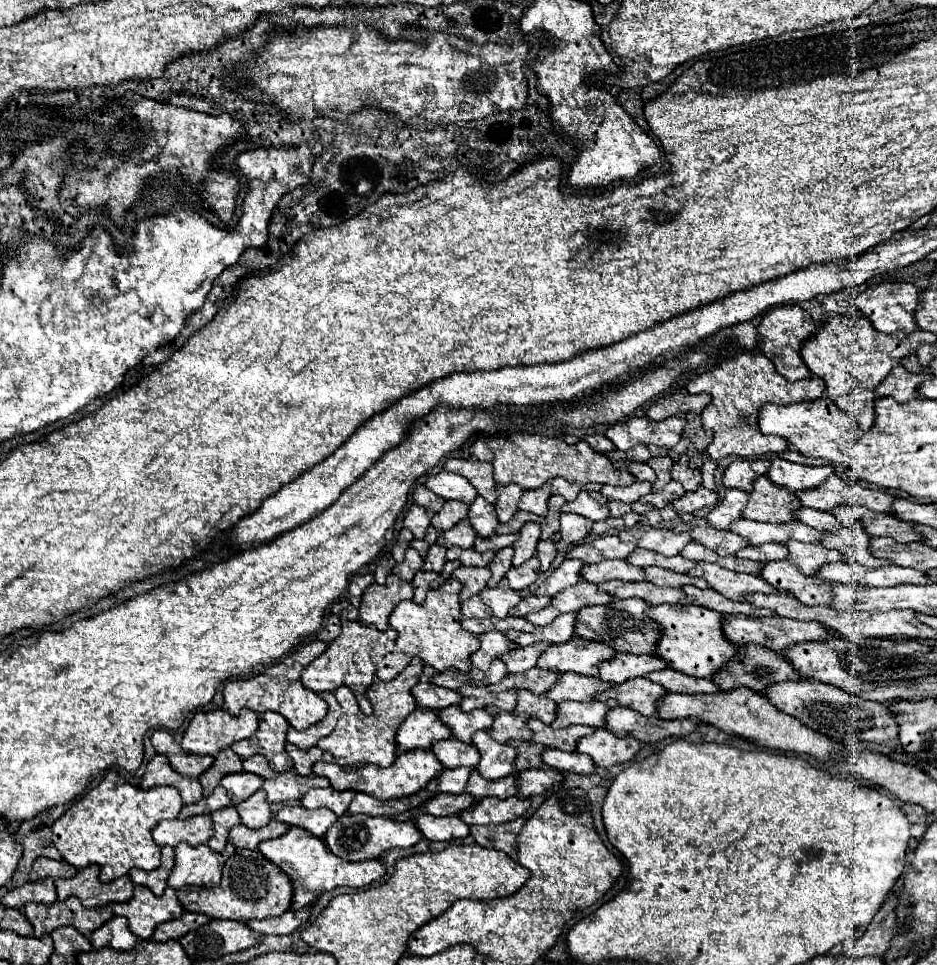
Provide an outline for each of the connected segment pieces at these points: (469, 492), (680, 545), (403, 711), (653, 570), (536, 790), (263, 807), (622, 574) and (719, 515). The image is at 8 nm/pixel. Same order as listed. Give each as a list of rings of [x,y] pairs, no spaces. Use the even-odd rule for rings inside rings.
[[[440,471],[436,475],[430,475],[426,479],[426,487],[430,491],[434,491],[436,495],[454,501],[462,501],[466,505],[470,505],[476,499],[476,489],[472,489],[472,485],[466,481],[466,477],[460,477],[458,473],[452,471]]]
[[[650,529],[650,531],[640,531],[636,545],[648,551],[656,551],[666,557],[680,555],[686,543],[690,543],[692,537],[688,533],[674,533],[670,529]]]
[[[416,657],[410,661],[410,665],[388,683],[374,681],[368,689],[368,699],[374,707],[372,715],[364,715],[356,703],[354,693],[348,687],[338,687],[334,691],[338,703],[342,705],[342,715],[338,719],[336,729],[318,741],[318,747],[322,751],[330,751],[334,755],[334,761],[340,765],[356,765],[356,763],[376,763],[378,767],[390,767],[396,761],[396,733],[398,727],[404,723],[404,719],[418,707],[416,699],[412,697],[412,687],[420,681],[422,675],[422,659]]]
[[[646,567],[646,579],[660,585],[660,587],[682,587],[682,585],[696,585],[700,589],[708,589],[708,583],[700,577],[690,577],[686,573],[668,571],[664,567]]]
[[[552,767],[548,769],[528,769],[520,771],[520,797],[532,797],[540,795],[546,789],[550,789],[554,783],[562,783],[564,775]]]
[[[262,789],[256,791],[252,797],[248,797],[246,801],[238,803],[238,815],[240,815],[242,823],[250,829],[264,827],[274,819],[270,805],[266,801],[266,793]]]
[[[604,559],[594,565],[586,565],[582,569],[582,577],[586,581],[602,583],[610,579],[622,579],[622,581],[644,581],[644,569],[634,567],[628,561],[618,561],[618,559]]]
[[[728,489],[726,497],[722,499],[720,505],[716,505],[708,515],[706,521],[708,525],[716,527],[716,529],[728,529],[732,525],[732,521],[742,517],[742,509],[748,501],[748,493],[742,489]]]

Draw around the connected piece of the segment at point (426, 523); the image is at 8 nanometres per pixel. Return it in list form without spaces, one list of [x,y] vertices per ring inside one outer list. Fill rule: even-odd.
[[[414,505],[414,507],[406,513],[404,527],[410,529],[416,539],[424,539],[426,529],[430,527],[430,519],[432,519],[432,517],[434,517],[434,513],[432,513],[430,509],[424,509],[424,507]]]

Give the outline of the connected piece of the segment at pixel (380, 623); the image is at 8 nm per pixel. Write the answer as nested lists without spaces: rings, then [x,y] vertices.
[[[390,573],[386,579],[386,585],[372,583],[364,591],[358,621],[364,625],[374,625],[380,631],[386,631],[390,625],[388,623],[390,613],[396,609],[400,601],[412,599],[412,595],[414,595],[412,585]]]

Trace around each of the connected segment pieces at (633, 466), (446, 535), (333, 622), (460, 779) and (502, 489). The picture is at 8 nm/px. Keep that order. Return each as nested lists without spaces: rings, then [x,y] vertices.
[[[624,461],[622,469],[628,469],[632,475],[636,475],[638,481],[648,481],[648,483],[656,481],[656,473],[648,463],[628,463],[628,461]]]
[[[468,519],[460,521],[460,525],[456,525],[456,529],[448,529],[438,537],[438,545],[442,547],[452,547],[458,545],[460,549],[472,549],[474,541],[476,541],[478,533],[474,531],[474,527],[470,525]]]
[[[330,615],[328,621],[326,621],[326,625],[318,631],[318,639],[324,641],[324,643],[332,643],[338,635],[340,635],[340,617]]]
[[[446,769],[440,777],[434,779],[432,789],[440,791],[440,793],[464,793],[468,777],[470,777],[472,769]]]
[[[510,483],[510,485],[496,485],[496,493],[498,493],[498,501],[494,507],[496,507],[498,519],[500,523],[508,523],[512,515],[518,511],[518,501],[524,491],[516,483]]]

